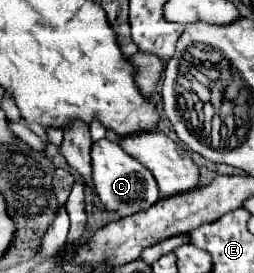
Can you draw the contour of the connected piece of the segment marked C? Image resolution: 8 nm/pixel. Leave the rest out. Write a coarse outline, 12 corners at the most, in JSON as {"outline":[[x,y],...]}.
{"outline":[[116,141],[92,145],[94,187],[116,217],[160,201],[154,175]]}

